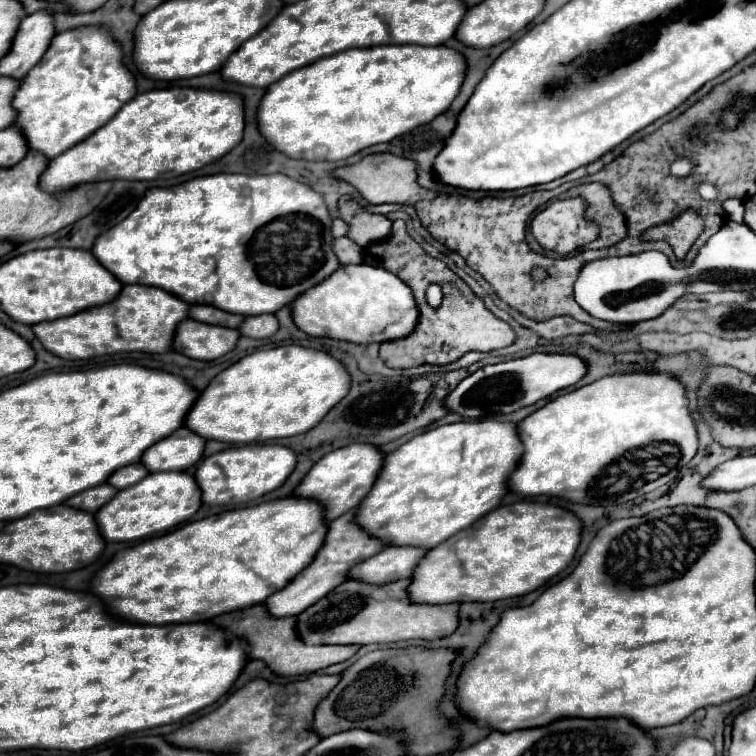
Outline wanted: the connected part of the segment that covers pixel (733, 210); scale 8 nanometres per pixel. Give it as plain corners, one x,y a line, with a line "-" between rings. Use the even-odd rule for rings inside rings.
727,199
723,203
723,209
727,211
727,215
729,215
731,221
735,221
735,223
743,221
743,203
739,199

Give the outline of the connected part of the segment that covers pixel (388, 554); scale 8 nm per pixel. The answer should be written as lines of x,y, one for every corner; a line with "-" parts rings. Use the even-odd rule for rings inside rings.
387,547
377,553
377,557
371,557
369,561
353,567
349,577
375,585
409,579
413,575
413,569
427,553
429,549
425,547

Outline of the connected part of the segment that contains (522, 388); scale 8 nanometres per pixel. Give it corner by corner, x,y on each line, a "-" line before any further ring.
533,353
529,357
511,359
497,365
477,369
463,379
455,391
445,399
445,405
465,417
483,419
497,413
513,413
519,407
527,407
545,399
565,387
575,385
585,377
585,361
571,353

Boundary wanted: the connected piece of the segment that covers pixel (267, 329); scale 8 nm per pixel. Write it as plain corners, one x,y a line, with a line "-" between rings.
275,315
245,317
243,325
239,327
239,333
243,337
251,337
251,339
265,339
265,337
271,337
275,331
277,331

